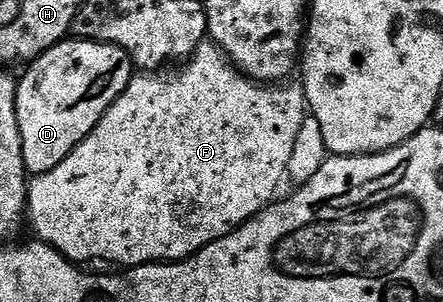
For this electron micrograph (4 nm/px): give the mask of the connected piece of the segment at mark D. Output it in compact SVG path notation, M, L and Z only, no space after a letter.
M63 40L25 67L26 75L18 78L16 124L20 124L20 144L24 148L27 175L43 174L60 164L96 128L108 108L128 88L136 67L119 46L103 42Z

